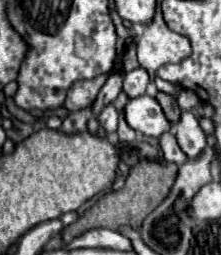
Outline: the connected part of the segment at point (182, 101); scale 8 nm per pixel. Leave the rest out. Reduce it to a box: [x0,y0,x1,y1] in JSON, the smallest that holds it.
[179,89,199,111]

